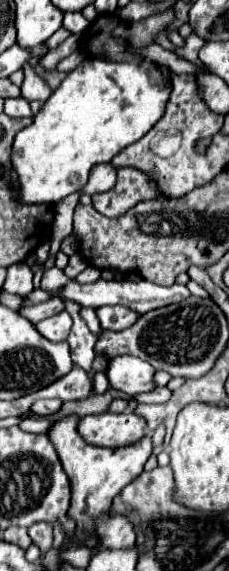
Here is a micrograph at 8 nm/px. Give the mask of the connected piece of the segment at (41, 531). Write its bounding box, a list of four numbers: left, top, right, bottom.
[29,523,53,553]

